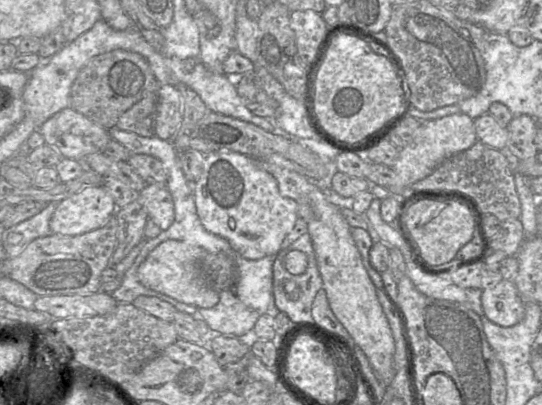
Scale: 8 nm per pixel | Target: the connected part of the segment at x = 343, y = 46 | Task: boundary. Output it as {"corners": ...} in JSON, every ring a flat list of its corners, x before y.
{"corners":[[339,34,331,42,315,79,314,110,321,126,333,137,350,144,364,144,389,130,403,108,402,84,392,58,376,52,367,42]]}

